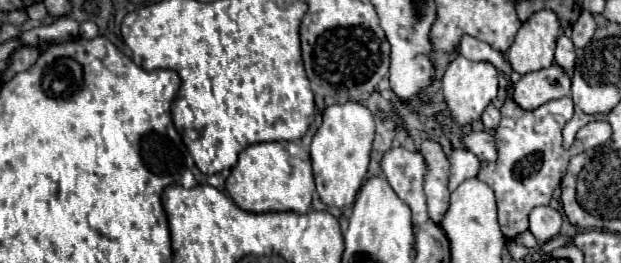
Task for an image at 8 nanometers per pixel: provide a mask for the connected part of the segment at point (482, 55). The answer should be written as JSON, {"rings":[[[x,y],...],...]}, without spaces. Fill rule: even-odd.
{"rings":[[[462,36],[460,38],[458,54],[462,54],[468,60],[474,60],[474,62],[490,62],[490,64],[494,64],[502,72],[510,70],[510,64],[502,56],[502,52],[498,52],[498,50],[490,48],[486,42],[470,38],[470,36]]]}

